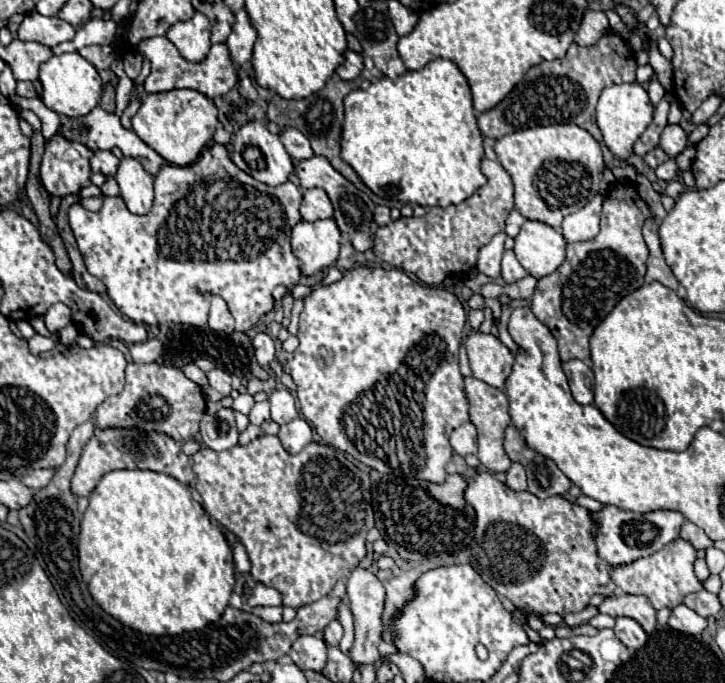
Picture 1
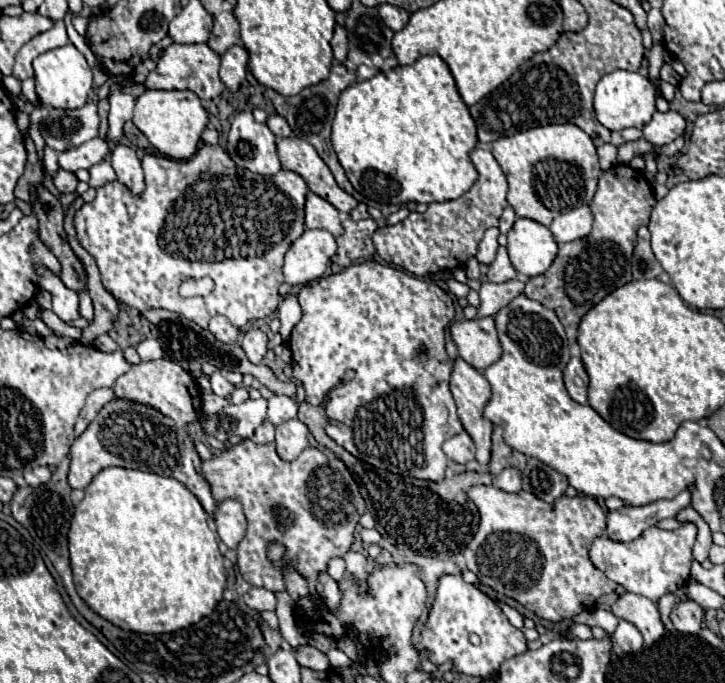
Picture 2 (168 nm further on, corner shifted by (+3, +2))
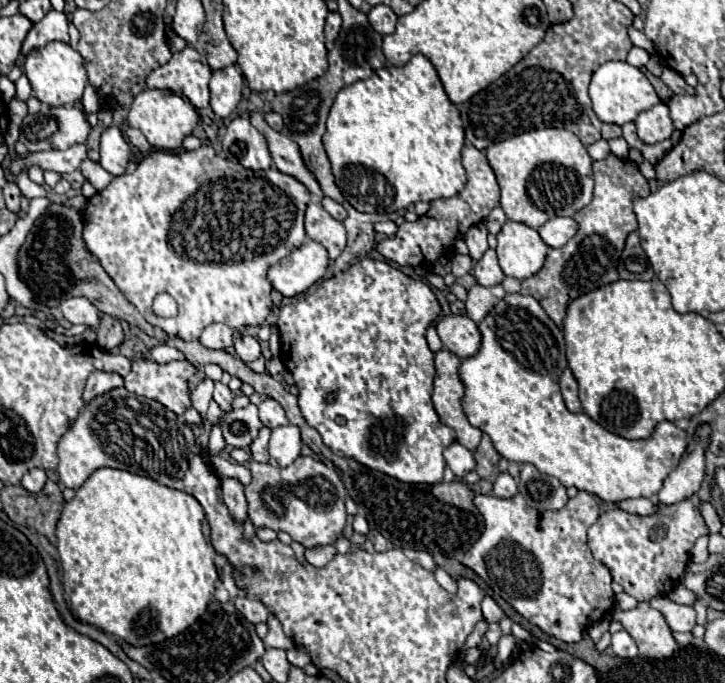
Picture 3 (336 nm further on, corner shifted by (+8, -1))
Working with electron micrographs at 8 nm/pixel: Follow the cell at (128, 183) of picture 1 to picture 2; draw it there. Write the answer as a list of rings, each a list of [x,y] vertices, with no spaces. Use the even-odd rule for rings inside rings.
[[[116,144],[110,154],[110,164],[118,176],[118,182],[122,182],[134,196],[140,196],[144,192],[144,172],[140,166],[140,160],[136,152],[128,146]]]

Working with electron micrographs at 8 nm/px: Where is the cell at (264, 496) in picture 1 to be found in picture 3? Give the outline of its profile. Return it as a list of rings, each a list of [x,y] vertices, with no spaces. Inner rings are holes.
[[[301,455],[289,467],[249,461],[249,469],[253,473],[253,481],[245,487],[245,497],[249,503],[249,517],[255,527],[285,531],[303,547],[335,543],[345,527],[347,491],[333,467]]]

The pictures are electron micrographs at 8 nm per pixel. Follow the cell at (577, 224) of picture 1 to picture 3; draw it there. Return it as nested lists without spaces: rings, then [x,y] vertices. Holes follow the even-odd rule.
[[[573,217],[549,219],[549,223],[545,223],[545,225],[539,229],[541,239],[543,239],[549,247],[563,247],[575,233],[577,233],[577,223],[575,223]]]

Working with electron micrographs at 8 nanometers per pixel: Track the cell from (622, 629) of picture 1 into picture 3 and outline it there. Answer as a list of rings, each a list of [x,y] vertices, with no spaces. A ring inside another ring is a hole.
[[[623,629],[619,633],[613,633],[613,641],[611,641],[611,649],[617,657],[637,657],[637,645],[633,641],[633,637]]]

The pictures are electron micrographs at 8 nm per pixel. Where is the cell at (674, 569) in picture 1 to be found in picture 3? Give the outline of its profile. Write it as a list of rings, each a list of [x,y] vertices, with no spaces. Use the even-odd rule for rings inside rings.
[[[691,499],[673,505],[657,505],[653,515],[629,515],[621,509],[605,511],[597,523],[589,527],[589,547],[597,561],[605,563],[613,581],[623,585],[625,593],[637,601],[649,601],[657,595],[669,595],[679,583],[681,573],[689,563],[691,549],[709,529],[699,507]]]

